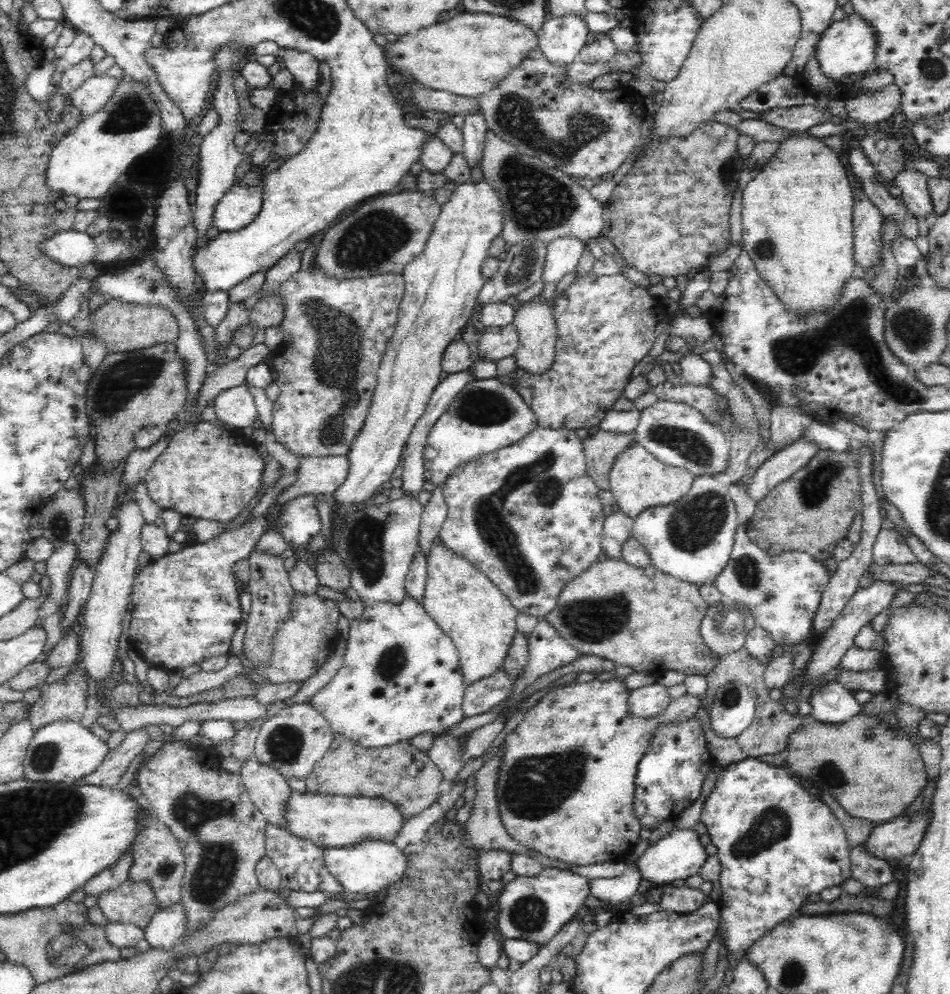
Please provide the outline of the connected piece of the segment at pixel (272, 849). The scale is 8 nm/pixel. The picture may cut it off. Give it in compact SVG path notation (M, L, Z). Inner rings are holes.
M268 824L266 832L264 832L264 840L266 840L266 856L272 858L272 862L280 868L280 876L282 876L282 888L286 888L288 892L332 892L332 894L340 894L346 892L340 882L330 874L330 870L324 864L324 850L318 848L314 842L310 840L302 840L294 834L290 834L290 830L286 828L278 828Z

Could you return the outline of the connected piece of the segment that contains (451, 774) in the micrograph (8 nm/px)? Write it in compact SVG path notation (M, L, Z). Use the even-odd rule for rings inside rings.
M444 734L444 736L436 736L436 740L432 742L432 748L428 752L430 760L436 764L436 768L442 772L442 776L452 782L458 778L458 774L464 770L466 762L464 762L464 750L460 748L458 738Z

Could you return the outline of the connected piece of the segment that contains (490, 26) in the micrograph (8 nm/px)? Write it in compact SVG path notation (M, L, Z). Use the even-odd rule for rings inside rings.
M464 12L444 24L436 22L430 28L422 28L418 34L400 36L396 44L386 44L384 48L388 48L388 52L384 52L384 58L390 70L410 76L426 88L478 100L536 46L540 46L538 34L520 22L498 14Z

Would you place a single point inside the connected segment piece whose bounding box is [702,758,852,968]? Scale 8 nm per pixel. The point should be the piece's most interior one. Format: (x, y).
(777, 845)

